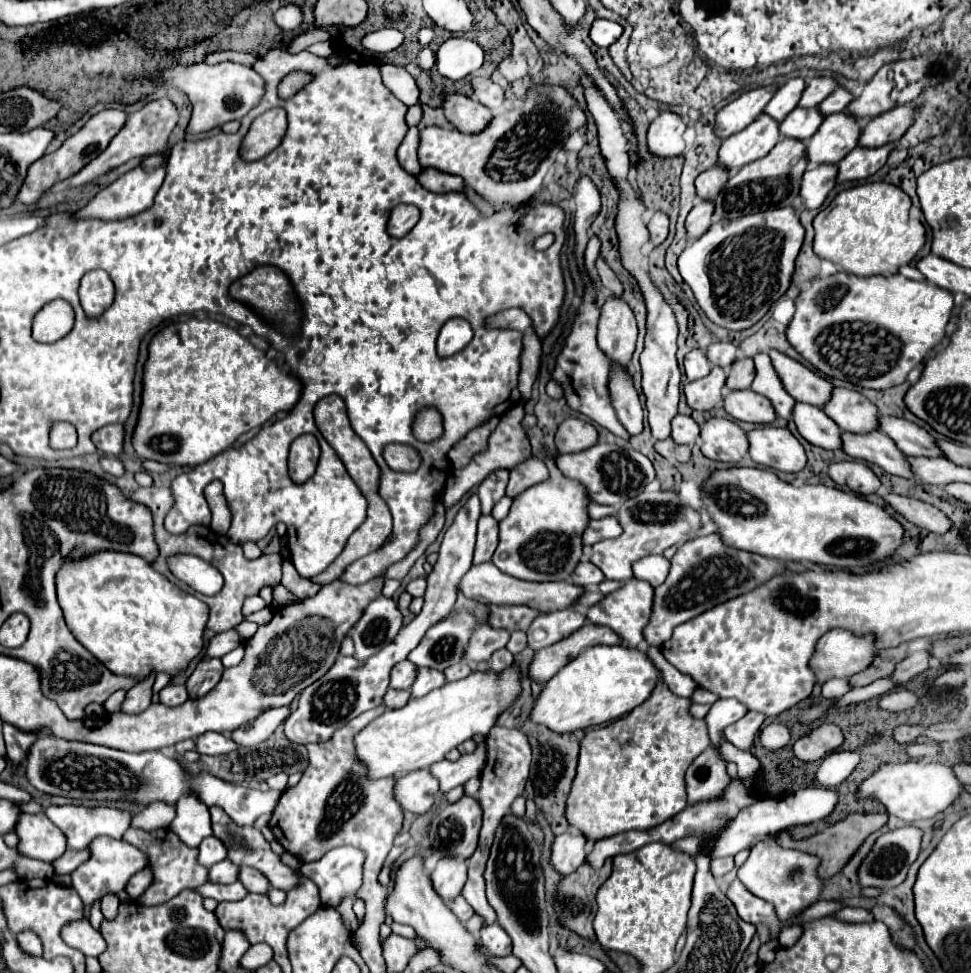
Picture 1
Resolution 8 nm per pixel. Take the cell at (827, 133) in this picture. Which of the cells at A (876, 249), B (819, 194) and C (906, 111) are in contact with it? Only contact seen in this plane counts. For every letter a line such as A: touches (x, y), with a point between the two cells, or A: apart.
A: apart
B: touches (823, 164)
C: touches (858, 137)

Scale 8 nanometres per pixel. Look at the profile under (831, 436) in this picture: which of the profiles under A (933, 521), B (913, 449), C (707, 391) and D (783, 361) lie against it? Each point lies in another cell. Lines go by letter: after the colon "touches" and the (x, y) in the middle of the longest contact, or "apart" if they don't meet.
A: apart
B: apart
C: apart
D: touches (809, 403)

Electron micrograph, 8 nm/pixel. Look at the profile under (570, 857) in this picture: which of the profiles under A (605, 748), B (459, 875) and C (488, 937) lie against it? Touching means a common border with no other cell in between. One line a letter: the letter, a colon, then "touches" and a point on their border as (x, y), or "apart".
A: touches (580, 832)
B: apart
C: apart

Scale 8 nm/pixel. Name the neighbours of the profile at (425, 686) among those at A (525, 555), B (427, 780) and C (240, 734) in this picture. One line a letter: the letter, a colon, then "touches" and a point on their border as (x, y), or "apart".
A: apart
B: apart
C: apart

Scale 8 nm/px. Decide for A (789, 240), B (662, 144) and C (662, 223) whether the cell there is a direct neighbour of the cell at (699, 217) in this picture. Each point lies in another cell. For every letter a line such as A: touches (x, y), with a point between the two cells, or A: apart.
A: touches (702, 234)
B: apart
C: apart

